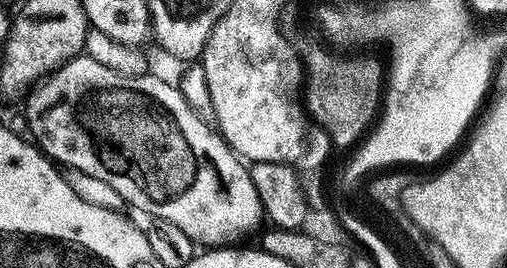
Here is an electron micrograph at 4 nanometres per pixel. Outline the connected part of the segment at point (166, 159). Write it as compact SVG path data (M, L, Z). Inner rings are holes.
M85 54L75 56L67 64L63 64L57 72L45 77L25 97L24 103L28 108L26 112L26 124L30 127L29 135L32 137L33 143L51 161L57 162L59 165L67 164L67 169L83 171L84 174L92 175L106 182L108 186L112 186L120 198L125 201L131 208L139 208L142 212L154 216L155 221L167 220L173 222L174 225L180 226L180 230L184 230L184 234L188 234L188 238L193 240L198 246L234 246L239 243L241 236L246 236L258 223L263 223L264 213L262 203L256 194L256 186L252 186L252 178L250 177L247 165L236 155L233 148L222 139L221 135L211 125L204 123L196 113L188 106L188 102L180 94L180 90L173 83L170 84L166 80L161 80L158 76L147 74L144 76L121 76L119 72L113 72L110 68L106 68L100 62L96 62L92 57ZM42 104L54 104L47 112L41 112Z

